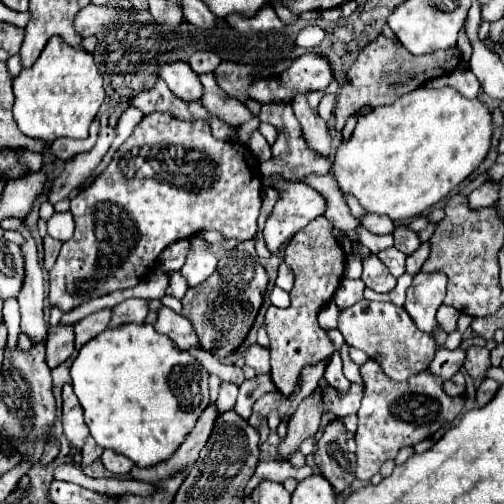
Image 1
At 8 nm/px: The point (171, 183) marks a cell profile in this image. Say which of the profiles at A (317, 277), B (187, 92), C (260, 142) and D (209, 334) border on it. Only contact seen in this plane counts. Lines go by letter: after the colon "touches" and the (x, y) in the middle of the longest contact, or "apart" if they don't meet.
A: apart
B: apart
C: touches (252, 154)
D: touches (246, 239)

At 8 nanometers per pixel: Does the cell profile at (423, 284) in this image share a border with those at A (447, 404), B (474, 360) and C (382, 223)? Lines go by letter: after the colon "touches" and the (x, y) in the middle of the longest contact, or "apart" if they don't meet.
A: apart
B: apart
C: apart

